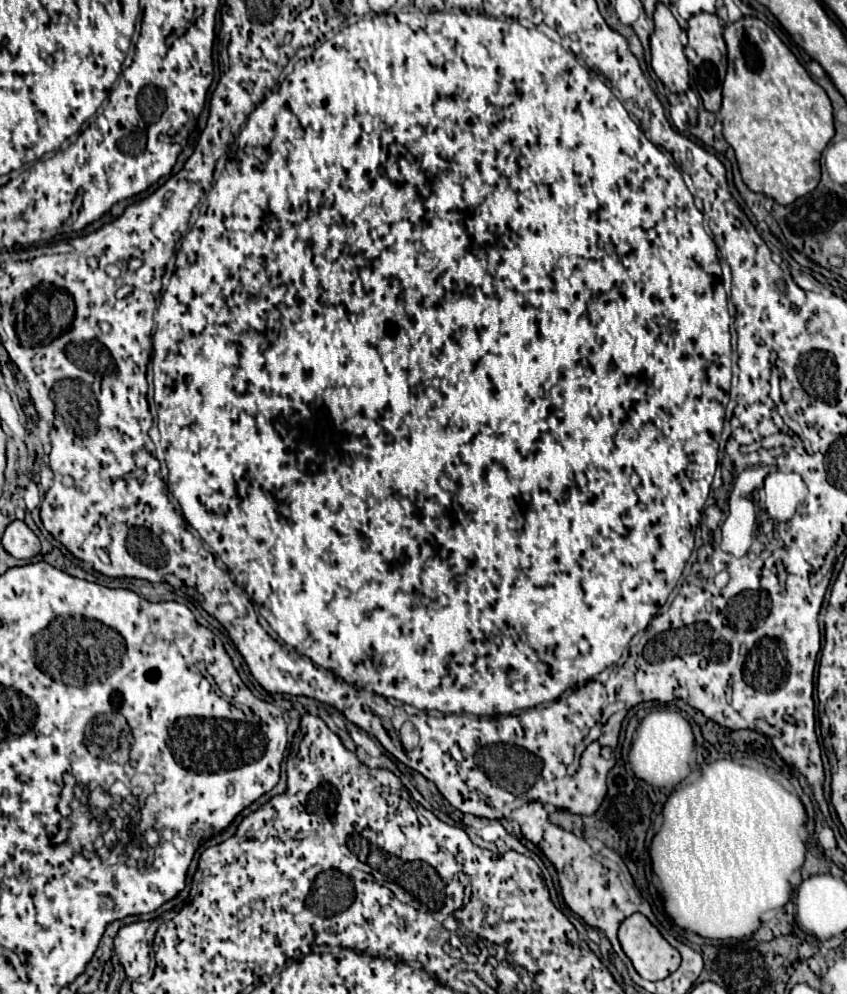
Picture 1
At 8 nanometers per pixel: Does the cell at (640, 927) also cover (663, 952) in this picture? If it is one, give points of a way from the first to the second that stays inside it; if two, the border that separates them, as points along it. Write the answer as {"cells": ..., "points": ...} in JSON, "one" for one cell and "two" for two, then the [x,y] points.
{"cells":"one","points":[[650,940]]}

